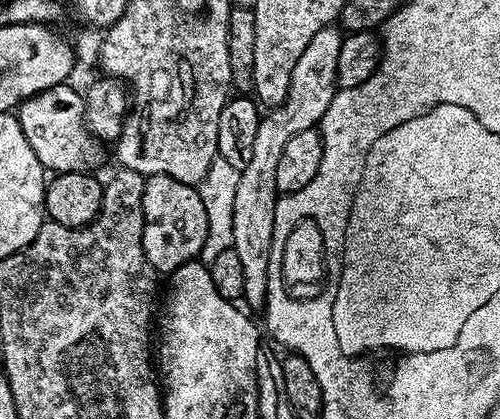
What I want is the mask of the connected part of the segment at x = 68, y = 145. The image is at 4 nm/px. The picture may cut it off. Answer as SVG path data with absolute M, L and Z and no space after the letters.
M69 83L52 86L22 101L16 109L20 130L24 130L28 146L36 150L36 158L40 158L43 168L54 174L90 172L102 160L103 145L86 123L83 93L70 87Z

